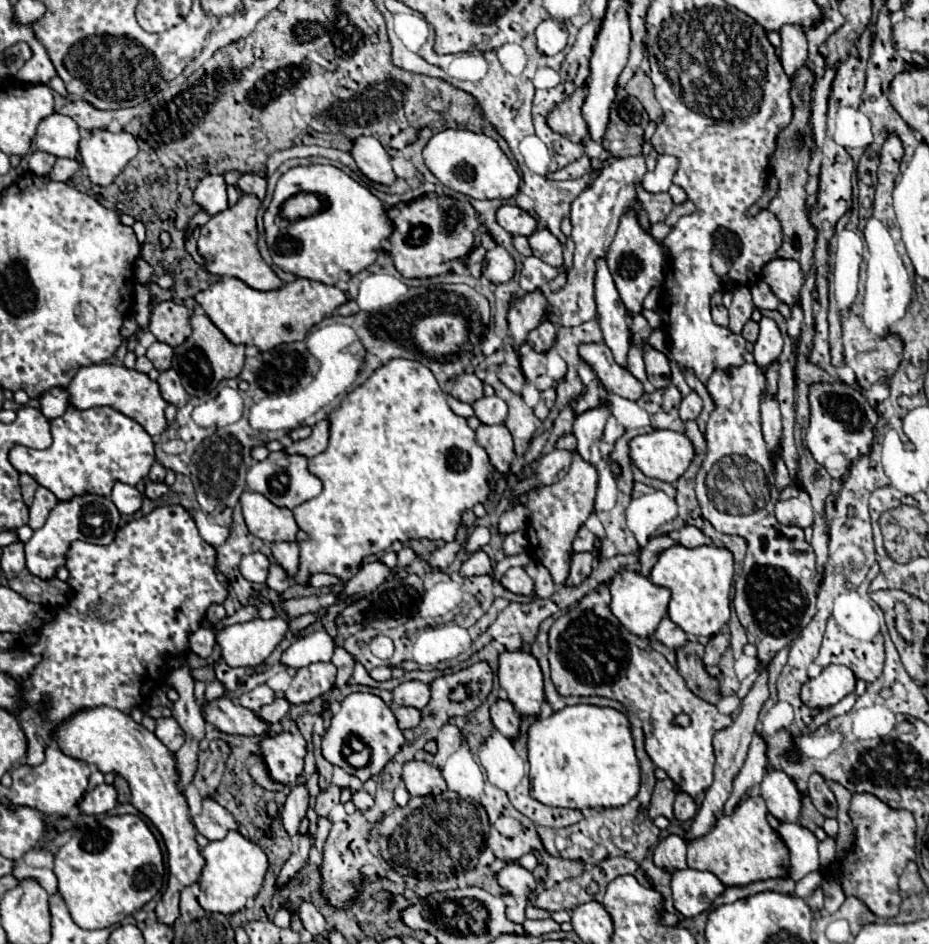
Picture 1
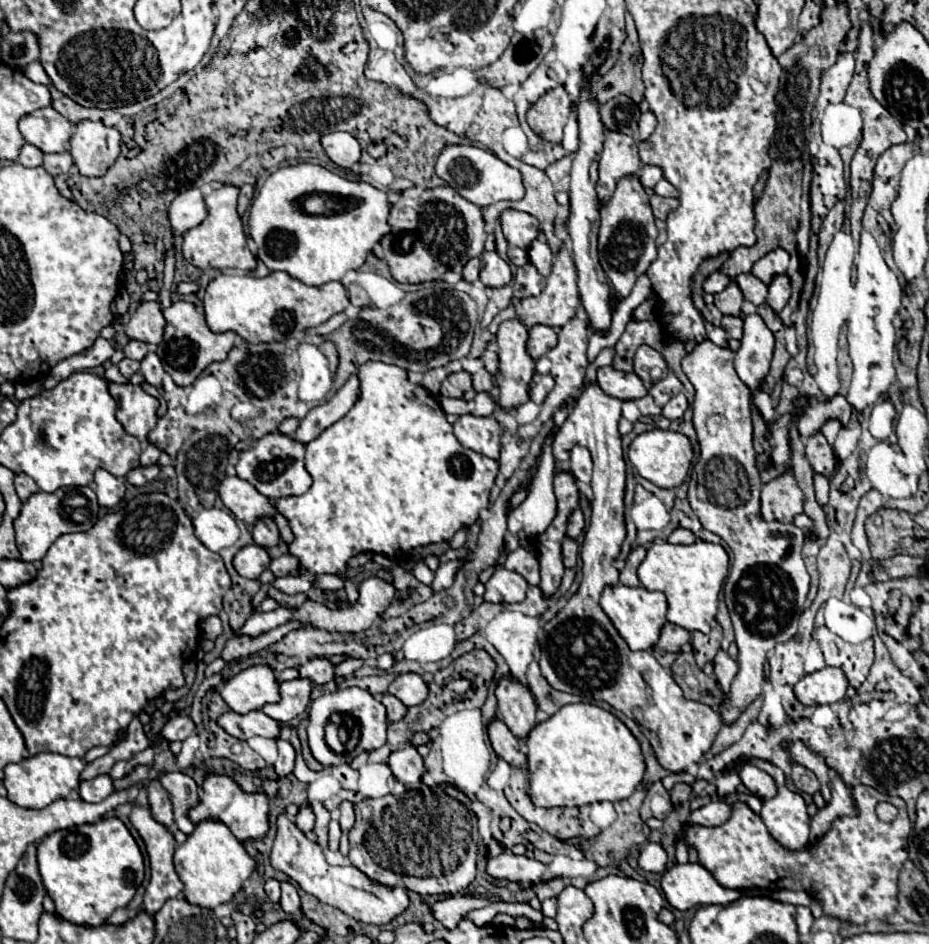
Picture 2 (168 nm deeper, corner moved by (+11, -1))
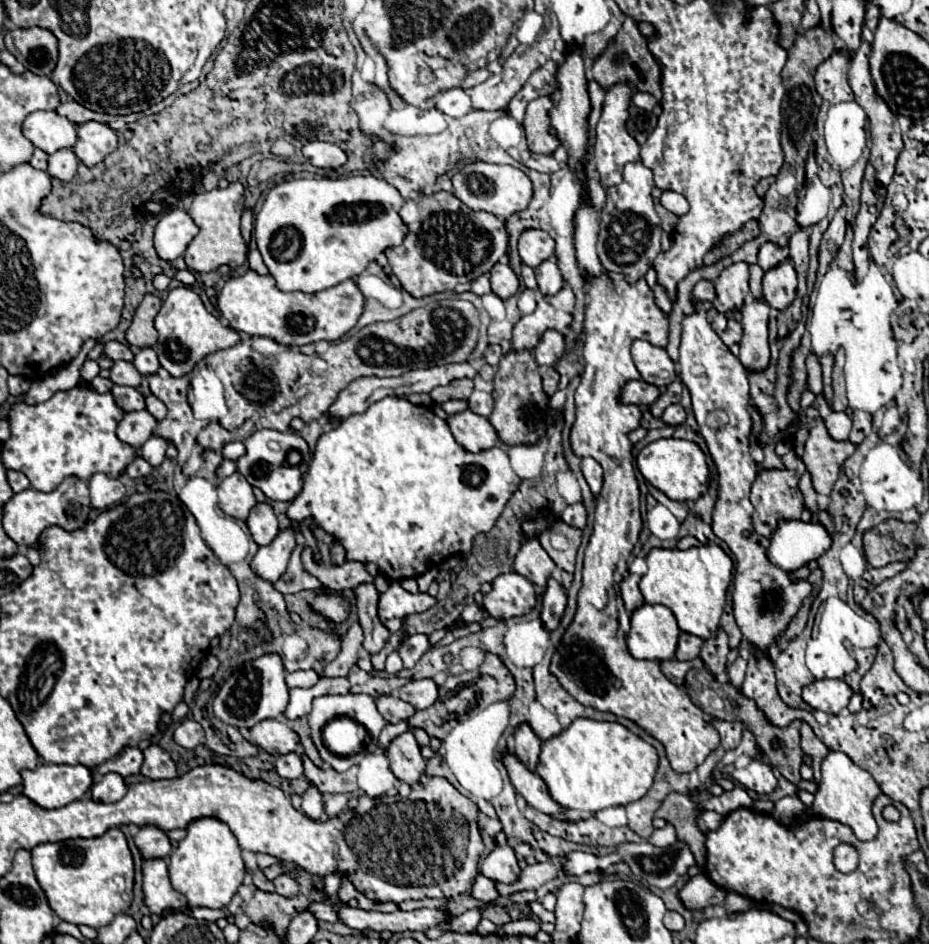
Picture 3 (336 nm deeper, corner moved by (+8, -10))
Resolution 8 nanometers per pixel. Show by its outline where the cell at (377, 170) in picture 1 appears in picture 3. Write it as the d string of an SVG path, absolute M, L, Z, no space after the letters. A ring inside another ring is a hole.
M309 142L303 146L303 156L317 168L341 168L347 162L347 152L331 142Z

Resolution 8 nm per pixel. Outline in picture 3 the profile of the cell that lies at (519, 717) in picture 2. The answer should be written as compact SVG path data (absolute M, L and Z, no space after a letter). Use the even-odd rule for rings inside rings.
M519 724L515 730L515 754L533 772L539 760L539 750L541 750L541 738L531 730L529 724Z

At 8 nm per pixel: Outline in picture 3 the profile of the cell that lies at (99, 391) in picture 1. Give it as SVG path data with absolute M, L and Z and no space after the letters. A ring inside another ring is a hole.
M149 410L127 412L117 426L117 438L125 444L131 444L133 448L141 448L153 436L155 426L157 420L153 414L149 414Z

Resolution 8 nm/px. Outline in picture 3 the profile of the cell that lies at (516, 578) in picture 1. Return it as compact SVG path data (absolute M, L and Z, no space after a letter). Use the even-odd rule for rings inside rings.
M507 572L493 580L493 588L483 596L483 604L493 618L509 620L527 614L531 598L533 584L517 572Z

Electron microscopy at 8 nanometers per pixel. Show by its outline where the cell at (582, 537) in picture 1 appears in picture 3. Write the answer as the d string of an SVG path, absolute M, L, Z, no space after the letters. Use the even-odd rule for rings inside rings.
M577 502L577 504L571 504L571 506L567 506L567 508L563 510L563 516L561 516L561 520L563 520L565 524L571 524L573 528L579 528L579 530L583 530L583 528L585 528L585 522L587 522L587 514L585 514L585 508L583 508L583 504L581 504L581 502Z

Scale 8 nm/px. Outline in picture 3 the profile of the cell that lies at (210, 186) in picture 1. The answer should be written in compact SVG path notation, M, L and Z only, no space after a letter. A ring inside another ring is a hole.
M173 210L155 226L155 250L163 260L175 260L197 234L199 226L191 216L185 210Z

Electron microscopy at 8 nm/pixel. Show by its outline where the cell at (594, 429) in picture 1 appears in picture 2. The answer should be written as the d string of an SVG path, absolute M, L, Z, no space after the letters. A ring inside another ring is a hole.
M574 447L570 451L570 467L572 467L572 473L578 481L582 483L590 483L590 477L592 477L592 457L590 457L590 451L586 447Z

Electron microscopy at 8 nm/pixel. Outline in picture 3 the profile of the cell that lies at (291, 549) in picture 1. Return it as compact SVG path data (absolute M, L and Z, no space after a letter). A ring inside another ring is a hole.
M257 504L247 518L247 526L249 526L253 540L259 546L271 544L271 540L275 540L275 536L279 534L277 518L275 518L273 508L269 504Z

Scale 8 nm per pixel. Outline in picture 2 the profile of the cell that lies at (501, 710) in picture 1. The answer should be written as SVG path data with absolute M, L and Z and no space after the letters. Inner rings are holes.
M494 719L488 725L488 735L490 735L490 743L492 743L498 757L502 757L506 763L510 763L518 769L528 767L526 755L520 751L520 741L510 733L510 729L502 721Z

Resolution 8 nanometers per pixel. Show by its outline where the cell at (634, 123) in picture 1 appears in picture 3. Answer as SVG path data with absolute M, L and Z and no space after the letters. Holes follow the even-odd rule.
M631 104L629 118L627 118L627 130L631 132L631 136L639 144L643 144L647 140L647 136L653 132L655 124L657 124L657 118L653 114L649 114L649 112L645 112L645 110Z

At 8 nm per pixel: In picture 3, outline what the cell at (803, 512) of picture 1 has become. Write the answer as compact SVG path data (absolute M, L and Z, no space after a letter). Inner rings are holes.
M763 470L763 472L759 472L759 476L751 488L751 504L755 506L755 514L753 514L755 532L759 532L765 538L769 538L771 532L775 532L779 522L799 520L801 512L805 508L803 494L799 490L799 472L791 472L791 470Z

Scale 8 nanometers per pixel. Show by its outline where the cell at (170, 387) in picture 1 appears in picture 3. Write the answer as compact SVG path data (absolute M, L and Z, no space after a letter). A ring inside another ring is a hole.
M143 348L143 350L137 350L135 352L135 360L133 360L135 368L139 370L141 376L151 376L151 374L157 374L159 372L159 360L157 360L157 354L153 348Z

